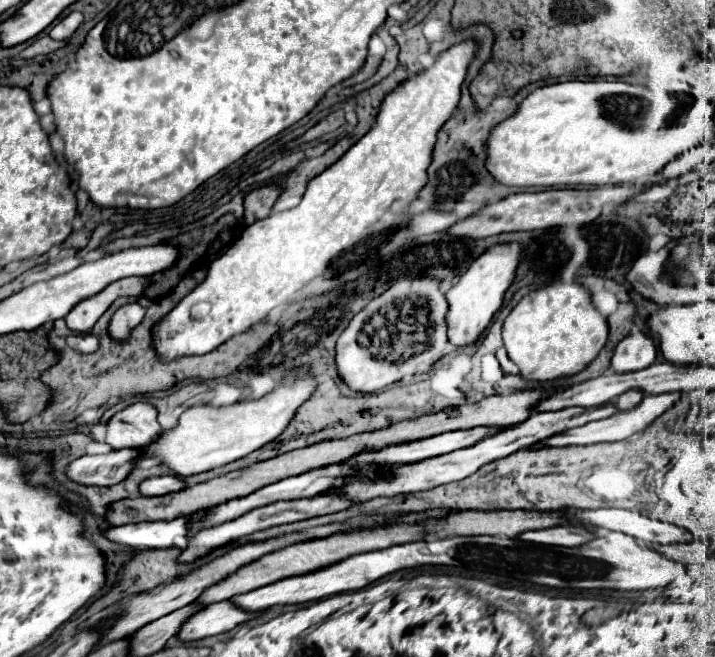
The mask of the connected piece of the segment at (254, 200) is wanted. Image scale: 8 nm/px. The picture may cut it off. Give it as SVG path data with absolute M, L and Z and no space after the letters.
M264 186L260 190L254 190L250 192L246 198L244 198L244 216L246 216L246 224L252 224L260 218L266 218L270 214L270 208L274 204L274 200L278 198L278 190L272 188L272 186Z

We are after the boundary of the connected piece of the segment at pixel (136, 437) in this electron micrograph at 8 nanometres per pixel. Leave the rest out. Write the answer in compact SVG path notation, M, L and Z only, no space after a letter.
M136 402L122 408L108 420L106 444L114 450L150 444L162 432L156 414L158 410L150 402Z

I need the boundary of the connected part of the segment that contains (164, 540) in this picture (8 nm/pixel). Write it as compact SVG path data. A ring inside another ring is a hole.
M202 512L192 516L168 520L168 522L140 522L140 524L124 524L110 526L104 530L104 536L110 542L124 544L130 548L168 548L176 538L186 536L186 522L200 518Z

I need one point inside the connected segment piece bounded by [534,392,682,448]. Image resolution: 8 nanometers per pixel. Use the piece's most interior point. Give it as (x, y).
(623, 424)

